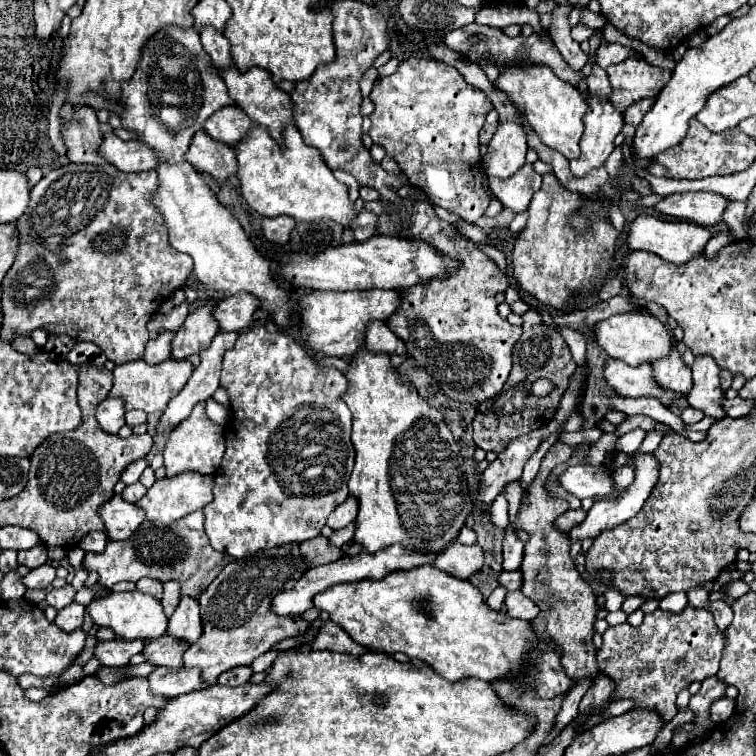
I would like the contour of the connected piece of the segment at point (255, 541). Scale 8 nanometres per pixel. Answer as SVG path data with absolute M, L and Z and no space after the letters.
M252 325L242 329L234 349L224 353L220 385L230 397L232 419L220 473L214 477L214 499L204 507L210 545L238 559L260 549L318 537L332 509L348 499L348 479L354 467L350 409L342 401L348 389L346 375L336 367L320 367L288 333Z

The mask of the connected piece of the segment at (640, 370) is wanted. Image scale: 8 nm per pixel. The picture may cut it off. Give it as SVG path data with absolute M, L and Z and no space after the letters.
M608 359L604 367L604 377L610 387L614 387L624 397L654 397L662 401L662 405L670 407L674 399L686 397L680 393L660 389L650 377L650 363L640 367L630 367L620 359Z

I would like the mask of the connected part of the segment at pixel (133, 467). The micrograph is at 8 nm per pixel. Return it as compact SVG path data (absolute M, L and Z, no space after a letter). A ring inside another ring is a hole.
M138 459L138 461L134 461L134 463L130 463L124 471L122 471L122 475L120 475L120 481L124 481L126 485L130 485L130 483L136 483L138 481L138 477L142 475L142 471L148 467L148 463L146 463L146 459Z

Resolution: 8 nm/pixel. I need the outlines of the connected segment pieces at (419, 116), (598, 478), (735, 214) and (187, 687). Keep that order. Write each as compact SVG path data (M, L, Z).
M418 57L402 61L396 73L392 73L390 77L376 79L370 99L376 105L374 113L370 115L372 129L368 131L372 143L382 145L386 149L386 155L400 165L408 181L420 191L424 191L430 201L448 209L450 213L458 215L468 223L480 219L488 207L490 197L484 189L484 179L482 179L478 133L484 125L484 117L494 109L490 99L478 87L470 87L458 69L444 65L442 61L418 59Z
M590 465L568 467L558 477L558 483L564 491L572 493L578 499L594 497L594 495L608 495L614 489L612 475L602 471L600 467L590 467Z
M731 201L722 214L722 220L728 225L737 240L748 238L748 230L744 230L746 225L742 222L745 217L746 206L747 201Z
M156 667L148 677L148 689L154 695L162 695L166 699L184 695L196 689L202 689L202 679L200 679L200 669L166 669L166 667Z

